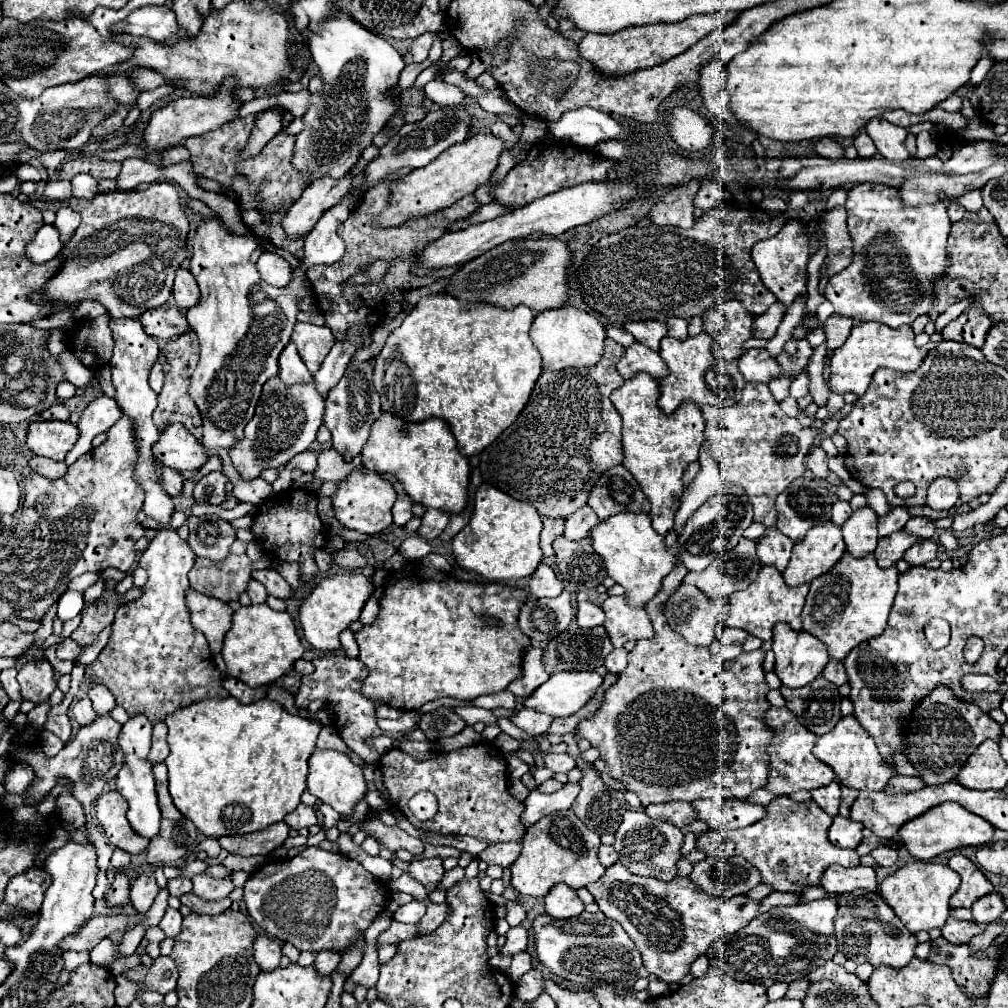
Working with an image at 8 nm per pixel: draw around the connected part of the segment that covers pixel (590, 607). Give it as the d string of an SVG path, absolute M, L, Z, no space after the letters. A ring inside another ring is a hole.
M584 601L584 603L578 603L578 613L576 613L576 621L582 629L590 629L590 627L598 627L604 623L604 611L602 607L590 603L590 601Z

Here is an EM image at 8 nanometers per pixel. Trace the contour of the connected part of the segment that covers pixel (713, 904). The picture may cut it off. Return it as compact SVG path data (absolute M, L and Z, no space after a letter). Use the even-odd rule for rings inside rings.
M622 863L608 867L604 877L586 889L594 895L600 911L618 921L630 935L642 953L646 971L664 983L678 983L714 941L744 929L758 915L760 907L760 903L750 901L746 895L722 899L698 893L686 877L674 877L674 881L666 883L632 875Z

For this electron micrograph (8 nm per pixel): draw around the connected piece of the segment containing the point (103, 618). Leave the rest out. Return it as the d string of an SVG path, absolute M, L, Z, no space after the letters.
M107 580L103 597L95 602L84 603L81 611L81 623L71 635L78 645L82 645L82 647L92 645L99 633L113 623L118 607L121 604L134 601L142 595L142 587L136 587L136 585L125 594L116 595L113 585L116 585L114 580Z

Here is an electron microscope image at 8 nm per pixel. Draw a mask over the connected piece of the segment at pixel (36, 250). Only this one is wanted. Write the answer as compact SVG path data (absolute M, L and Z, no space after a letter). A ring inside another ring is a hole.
M42 225L32 243L26 247L26 255L34 263L46 263L54 259L60 251L62 251L62 241L54 225Z

